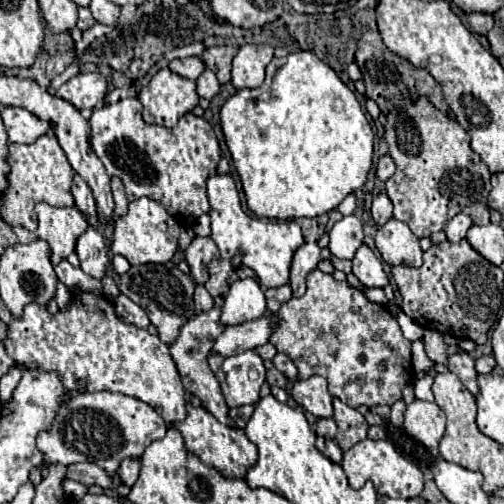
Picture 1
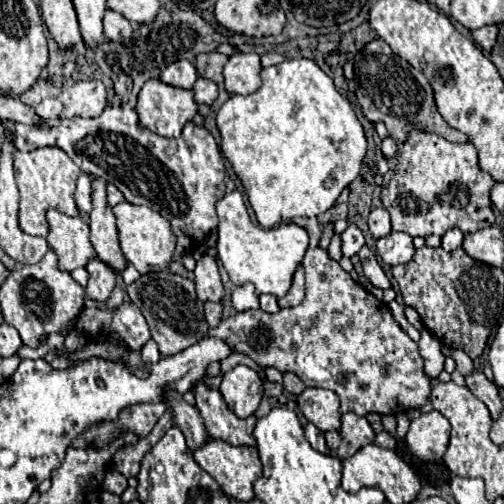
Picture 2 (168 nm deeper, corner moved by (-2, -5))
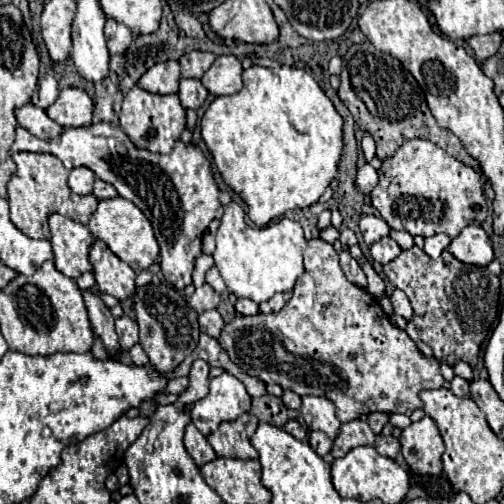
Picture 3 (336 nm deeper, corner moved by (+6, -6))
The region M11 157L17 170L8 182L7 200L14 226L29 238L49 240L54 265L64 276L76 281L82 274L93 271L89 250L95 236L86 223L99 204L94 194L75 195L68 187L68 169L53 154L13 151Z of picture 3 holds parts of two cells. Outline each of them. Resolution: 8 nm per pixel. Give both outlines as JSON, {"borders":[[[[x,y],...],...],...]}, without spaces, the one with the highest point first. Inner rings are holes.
{"borders":[[[[13,151],[12,160],[17,170],[7,185],[7,200],[12,223],[29,238],[49,240],[49,216],[58,213],[86,225],[99,201],[94,194],[75,195],[68,187],[69,171],[57,156],[48,153]]],[[[58,213],[49,216],[49,242],[53,248],[53,262],[64,276],[76,281],[82,274],[93,271],[89,250],[95,241],[86,225]]]]}

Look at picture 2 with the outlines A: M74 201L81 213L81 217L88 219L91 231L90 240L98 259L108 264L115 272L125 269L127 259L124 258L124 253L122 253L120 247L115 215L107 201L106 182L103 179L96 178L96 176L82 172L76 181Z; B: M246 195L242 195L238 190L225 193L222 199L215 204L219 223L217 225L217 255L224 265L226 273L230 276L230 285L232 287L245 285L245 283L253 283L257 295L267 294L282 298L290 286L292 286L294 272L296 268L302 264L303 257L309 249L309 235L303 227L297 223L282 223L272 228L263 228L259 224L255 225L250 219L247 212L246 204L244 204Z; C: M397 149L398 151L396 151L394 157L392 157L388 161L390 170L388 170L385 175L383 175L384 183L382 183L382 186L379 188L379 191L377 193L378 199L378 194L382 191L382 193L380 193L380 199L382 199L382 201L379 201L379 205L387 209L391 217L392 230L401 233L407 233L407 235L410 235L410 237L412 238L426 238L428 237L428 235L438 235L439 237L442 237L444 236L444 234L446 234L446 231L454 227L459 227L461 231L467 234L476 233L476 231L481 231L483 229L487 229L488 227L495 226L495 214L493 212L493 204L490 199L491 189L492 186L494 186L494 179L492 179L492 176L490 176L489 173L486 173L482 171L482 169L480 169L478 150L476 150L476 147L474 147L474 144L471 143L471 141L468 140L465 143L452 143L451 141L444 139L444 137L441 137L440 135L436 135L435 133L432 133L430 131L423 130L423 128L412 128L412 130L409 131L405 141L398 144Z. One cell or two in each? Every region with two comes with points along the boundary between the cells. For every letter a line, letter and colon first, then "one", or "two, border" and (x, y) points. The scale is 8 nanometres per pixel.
A: two, border (91, 176), (92, 208), (88, 218)
B: one
C: one

